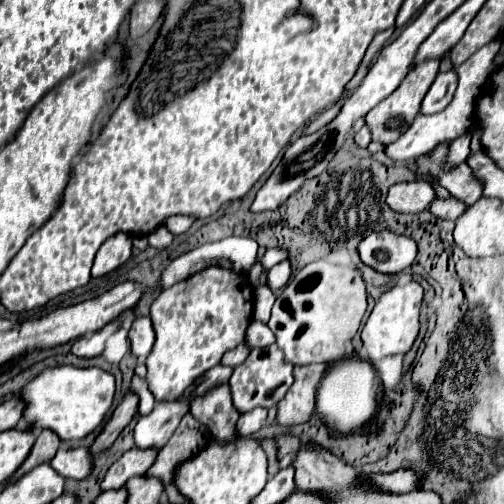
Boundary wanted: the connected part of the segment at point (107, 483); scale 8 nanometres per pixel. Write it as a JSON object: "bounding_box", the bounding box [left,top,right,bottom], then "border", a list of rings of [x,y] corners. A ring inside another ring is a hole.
{"bounding_box":[101,448,157,490],"border":[[[131,448],[107,470],[105,480],[101,482],[101,490],[119,490],[129,478],[143,476],[147,472],[147,468],[153,464],[155,456],[157,456],[157,452]]]}

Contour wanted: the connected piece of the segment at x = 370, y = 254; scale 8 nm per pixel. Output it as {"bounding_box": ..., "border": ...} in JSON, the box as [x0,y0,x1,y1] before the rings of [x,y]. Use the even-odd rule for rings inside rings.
{"bounding_box":[357,230,417,274],"border":[[[379,230],[365,236],[359,242],[357,252],[367,266],[383,274],[393,274],[405,270],[415,262],[417,244],[415,240],[399,236],[391,230]]]}

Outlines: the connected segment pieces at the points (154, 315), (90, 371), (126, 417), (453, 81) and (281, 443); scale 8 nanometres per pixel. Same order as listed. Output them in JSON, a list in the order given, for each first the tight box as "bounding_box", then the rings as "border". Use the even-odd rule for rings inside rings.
[{"bounding_box":[147,266,253,402],"border":[[[209,266],[203,272],[197,272],[179,284],[163,290],[157,300],[151,304],[151,320],[155,328],[155,344],[151,356],[147,356],[147,382],[149,390],[153,392],[157,402],[171,402],[177,400],[183,390],[205,370],[219,364],[223,352],[237,348],[243,342],[247,324],[253,318],[253,286],[247,282],[243,274],[221,266]]]},{"bounding_box":[17,366,115,440],"border":[[[53,366],[41,370],[31,382],[27,382],[17,394],[25,404],[23,422],[31,430],[53,430],[61,440],[79,440],[91,434],[111,408],[115,392],[115,378],[101,368],[75,368]]]},{"bounding_box":[89,392,137,454],"border":[[[127,392],[125,398],[123,398],[123,402],[115,408],[113,416],[103,426],[101,434],[91,444],[89,452],[91,454],[99,454],[103,450],[107,450],[117,440],[117,436],[121,434],[121,430],[131,422],[131,418],[135,416],[135,412],[137,412],[137,396],[133,392]]]},{"bounding_box":[421,68,457,114],"border":[[[451,68],[449,72],[441,72],[437,74],[433,86],[429,88],[425,100],[423,100],[423,106],[421,106],[421,114],[435,114],[435,112],[441,112],[451,100],[453,100],[453,94],[455,94],[455,88],[457,88],[457,70]]]},{"bounding_box":[277,434,301,468],"border":[[[287,434],[287,436],[277,436],[277,446],[279,446],[279,460],[281,460],[281,466],[285,468],[285,466],[289,466],[289,464],[293,462],[295,452],[299,450],[301,442],[299,442],[299,438]]]}]

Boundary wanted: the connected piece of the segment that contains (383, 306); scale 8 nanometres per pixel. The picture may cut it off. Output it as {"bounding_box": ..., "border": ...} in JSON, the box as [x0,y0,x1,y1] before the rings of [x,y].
{"bounding_box":[361,280,423,362],"border":[[[411,280],[407,284],[397,284],[393,288],[389,288],[385,294],[381,294],[381,298],[377,300],[373,312],[369,314],[363,330],[361,330],[361,340],[363,340],[363,352],[367,356],[367,360],[377,362],[385,356],[393,356],[393,354],[405,354],[411,344],[417,338],[419,332],[419,308],[421,308],[421,300],[423,300],[423,288],[419,282]]]}

